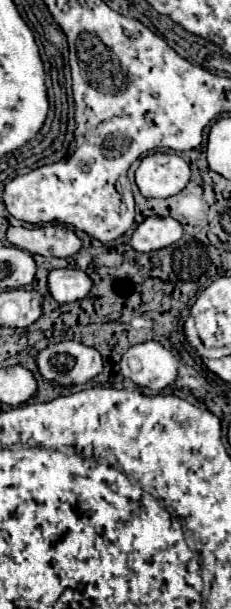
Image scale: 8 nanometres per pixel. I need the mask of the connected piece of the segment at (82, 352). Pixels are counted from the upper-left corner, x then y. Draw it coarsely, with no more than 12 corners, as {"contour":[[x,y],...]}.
{"contour":[[73,340],[43,348],[35,364],[59,386],[103,370],[95,348]]}

